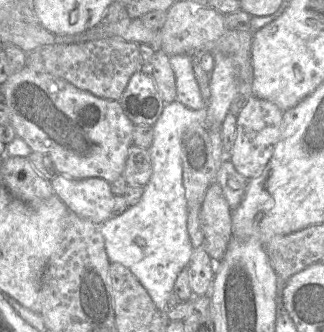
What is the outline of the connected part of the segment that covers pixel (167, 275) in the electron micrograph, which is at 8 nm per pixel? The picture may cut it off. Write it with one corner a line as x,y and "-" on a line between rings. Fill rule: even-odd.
176,100
166,104
153,125
154,139
149,148
153,171
140,201
102,223
110,262
128,268
159,310
165,308
166,298
173,291
180,271
187,267
193,251
187,230
188,203
182,180
181,136
187,127
203,125
206,119
206,108
193,110

